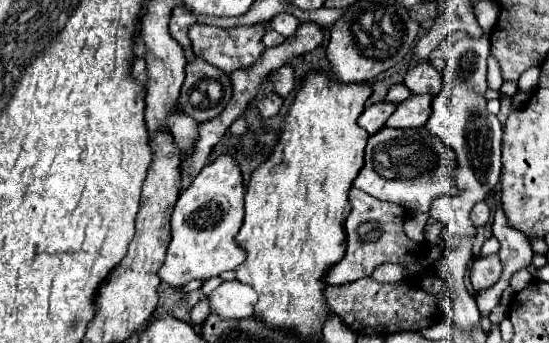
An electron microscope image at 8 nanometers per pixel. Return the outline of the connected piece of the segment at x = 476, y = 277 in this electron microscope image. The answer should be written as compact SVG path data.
M487 256L487 258L477 258L471 268L471 284L475 292L483 292L491 288L501 276L501 262L499 256Z

